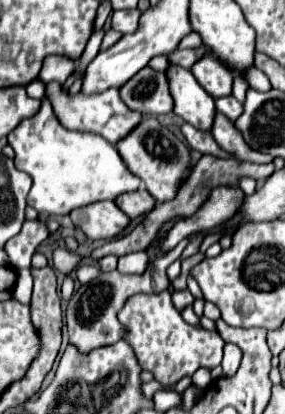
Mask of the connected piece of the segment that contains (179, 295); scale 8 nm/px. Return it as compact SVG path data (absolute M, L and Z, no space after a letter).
M186 288L186 290L174 290L174 292L172 292L172 300L174 300L174 306L176 306L178 310L182 310L184 306L188 306L188 304L194 302L194 296L190 294L188 288Z

